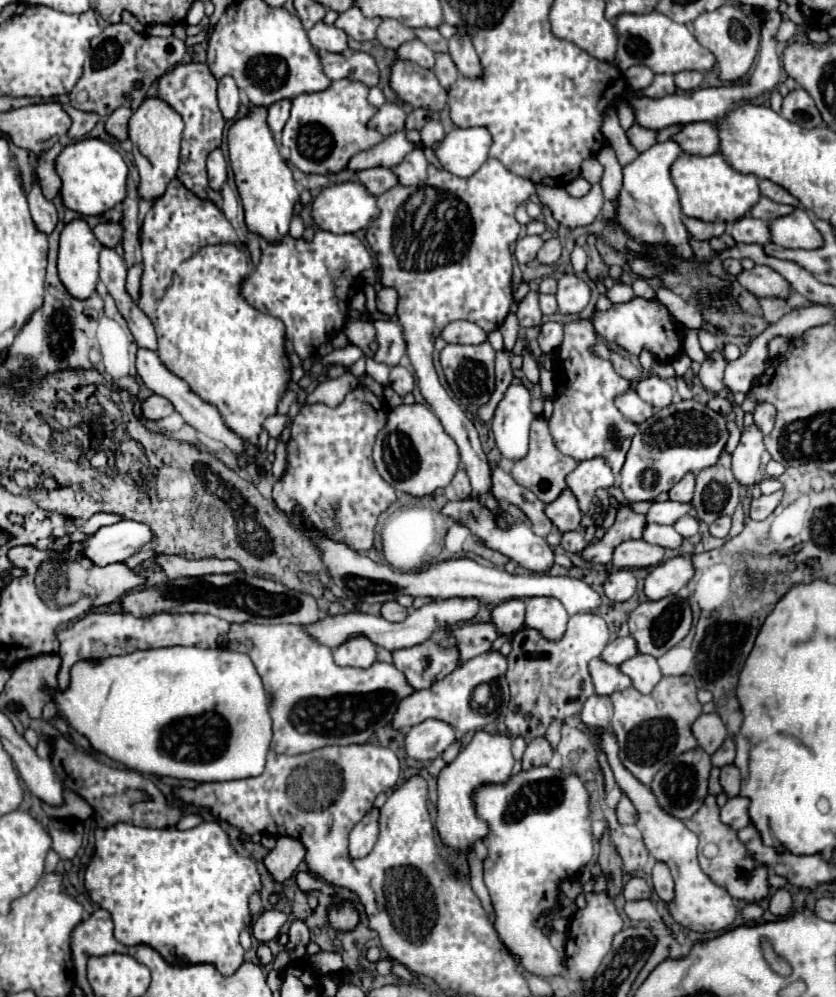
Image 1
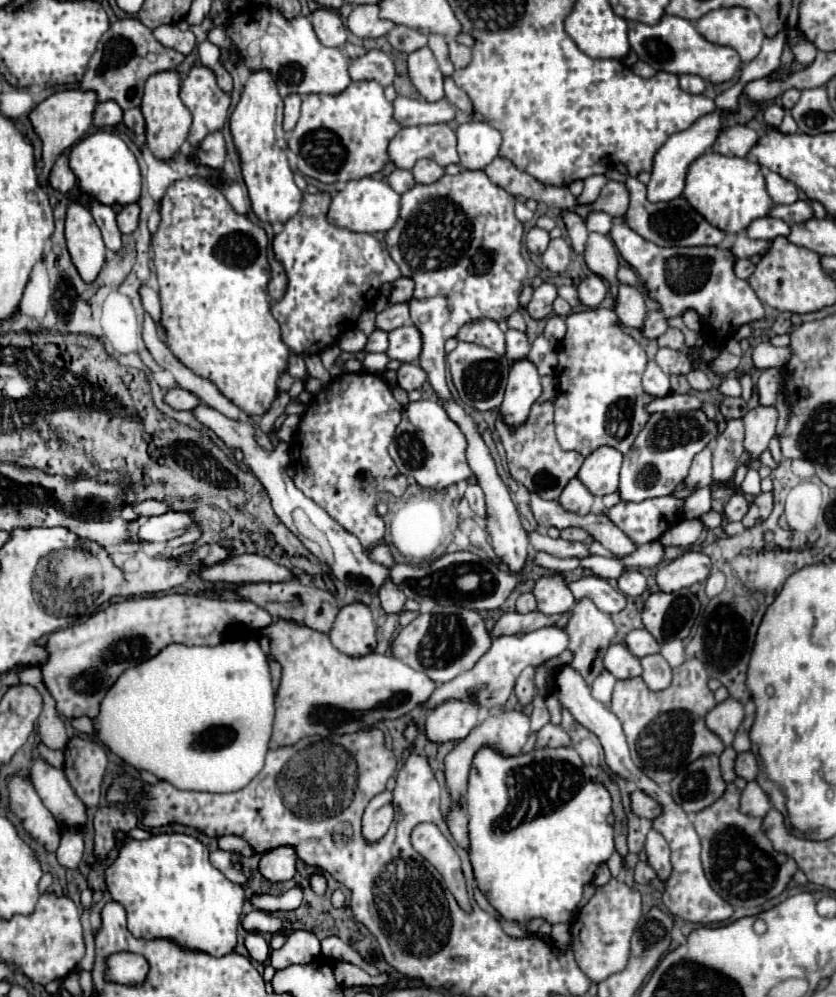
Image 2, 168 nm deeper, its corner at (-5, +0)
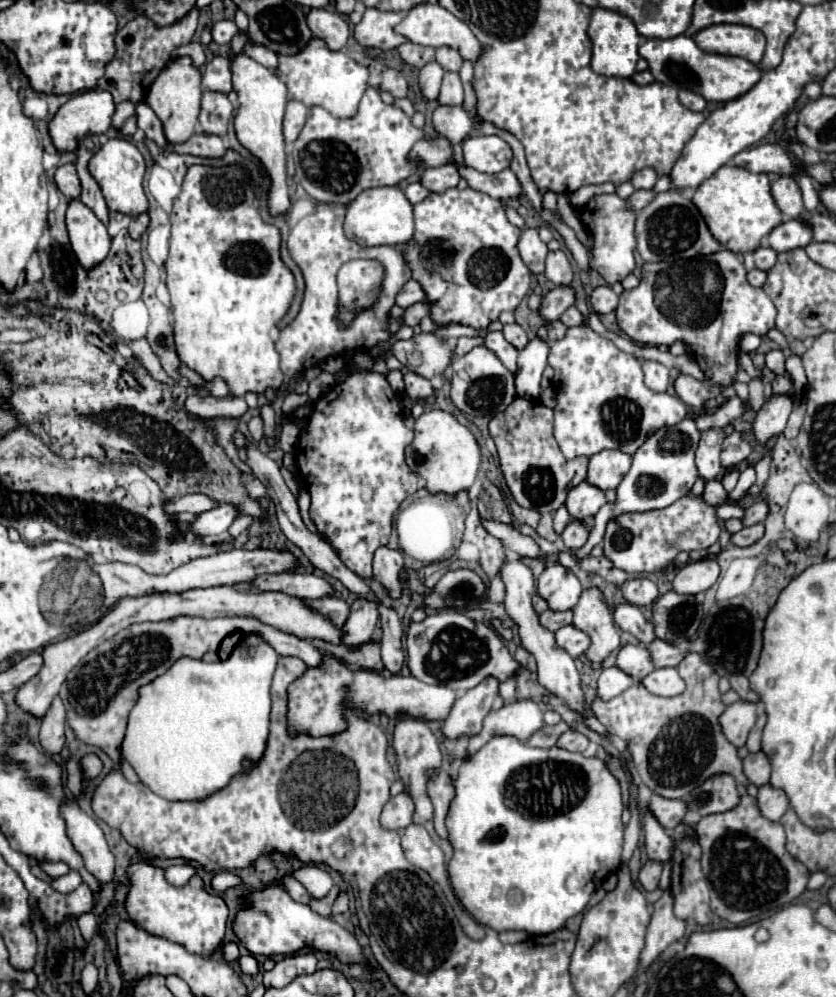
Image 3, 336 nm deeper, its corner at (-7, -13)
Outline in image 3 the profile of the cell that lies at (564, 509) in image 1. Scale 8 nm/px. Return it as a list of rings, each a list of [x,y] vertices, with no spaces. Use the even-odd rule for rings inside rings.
[[[581,482],[569,492],[565,506],[573,518],[591,518],[605,502],[607,500],[603,490],[591,486],[589,482]]]

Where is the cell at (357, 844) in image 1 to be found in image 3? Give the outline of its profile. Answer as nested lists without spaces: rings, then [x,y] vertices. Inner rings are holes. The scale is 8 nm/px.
[[[401,792],[385,804],[383,814],[381,814],[381,826],[387,830],[407,828],[413,822],[413,812],[415,812],[415,804],[413,804],[411,794]]]

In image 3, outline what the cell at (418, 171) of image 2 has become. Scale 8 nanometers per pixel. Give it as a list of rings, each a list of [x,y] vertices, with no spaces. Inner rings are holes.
[[[443,164],[437,168],[427,168],[423,178],[421,178],[421,184],[425,188],[429,188],[431,192],[445,192],[447,188],[457,186],[459,180],[461,180],[461,176],[459,176],[457,166],[455,164]]]

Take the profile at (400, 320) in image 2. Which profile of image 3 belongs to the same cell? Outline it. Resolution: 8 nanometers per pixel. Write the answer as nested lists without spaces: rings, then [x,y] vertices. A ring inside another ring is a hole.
[[[417,302],[413,306],[409,306],[405,310],[405,316],[403,316],[403,324],[407,326],[417,326],[421,322],[423,316],[427,316],[431,310],[431,302]]]

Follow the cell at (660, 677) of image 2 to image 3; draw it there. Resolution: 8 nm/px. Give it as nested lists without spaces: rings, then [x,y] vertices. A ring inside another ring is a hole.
[[[657,668],[651,674],[647,674],[641,684],[657,696],[677,696],[685,690],[685,682],[679,676],[677,668]]]

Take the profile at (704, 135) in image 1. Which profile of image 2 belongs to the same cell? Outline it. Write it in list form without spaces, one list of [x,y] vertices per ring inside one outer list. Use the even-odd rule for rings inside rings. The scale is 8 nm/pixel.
[[[733,125],[729,129],[723,129],[717,135],[717,141],[713,143],[713,151],[721,155],[737,155],[737,157],[747,157],[749,149],[757,143],[759,135],[749,129],[747,125]]]

